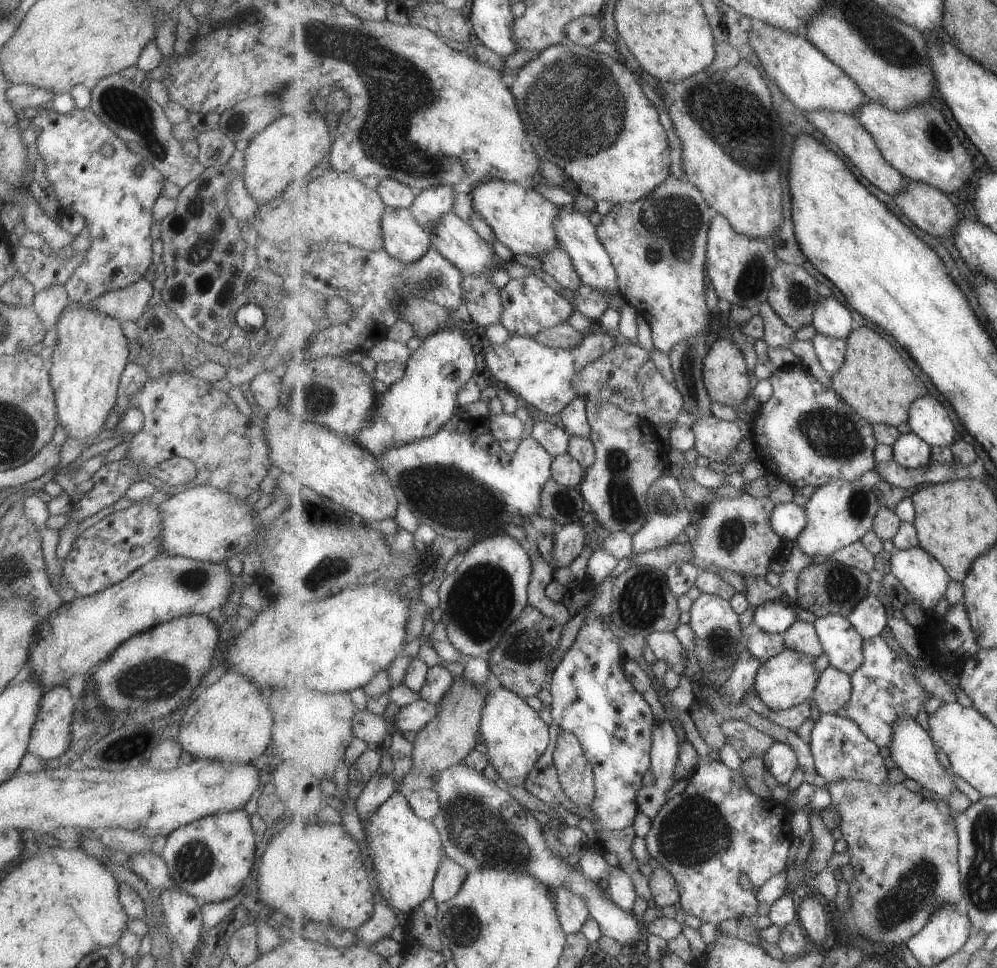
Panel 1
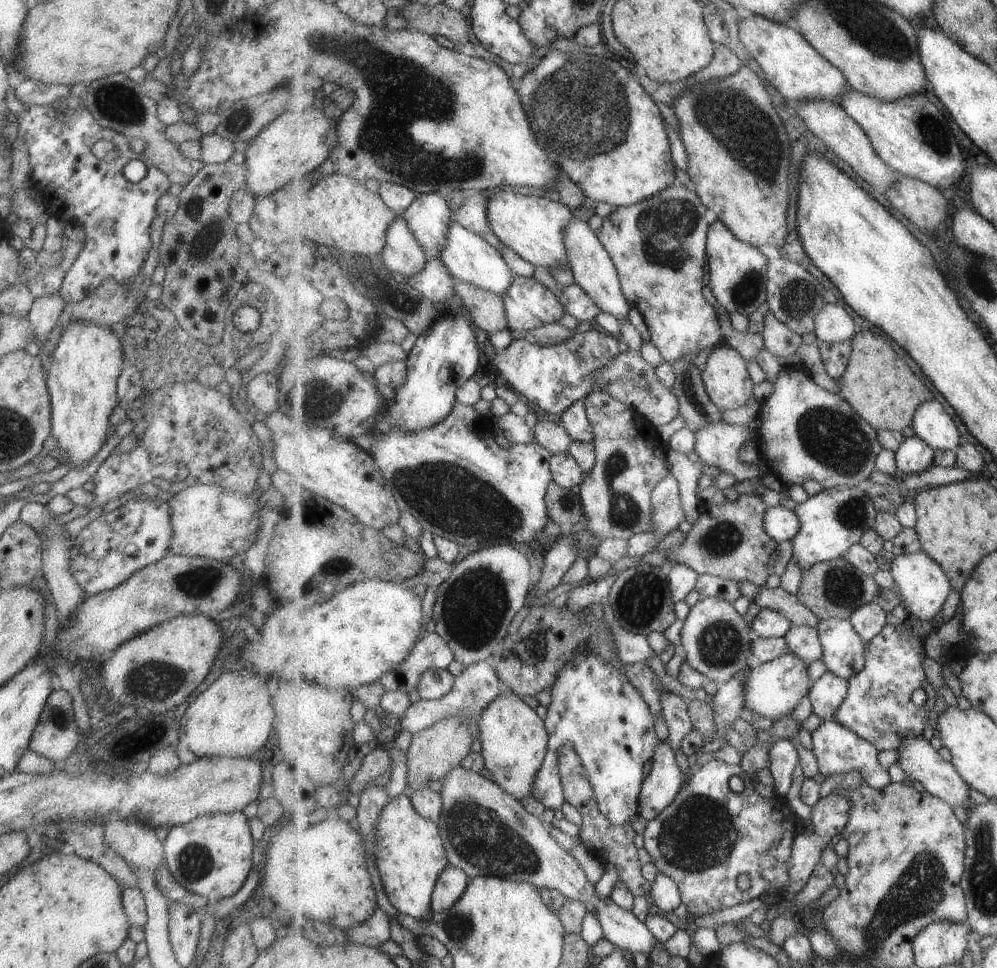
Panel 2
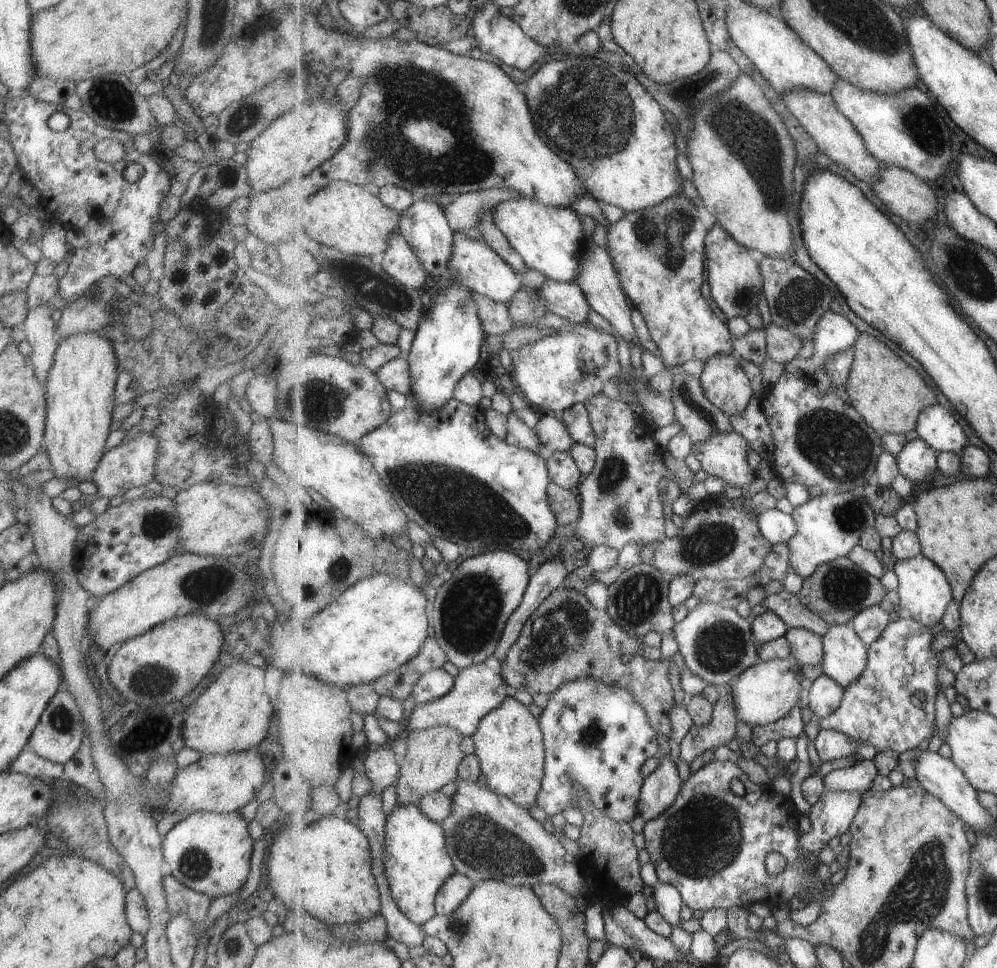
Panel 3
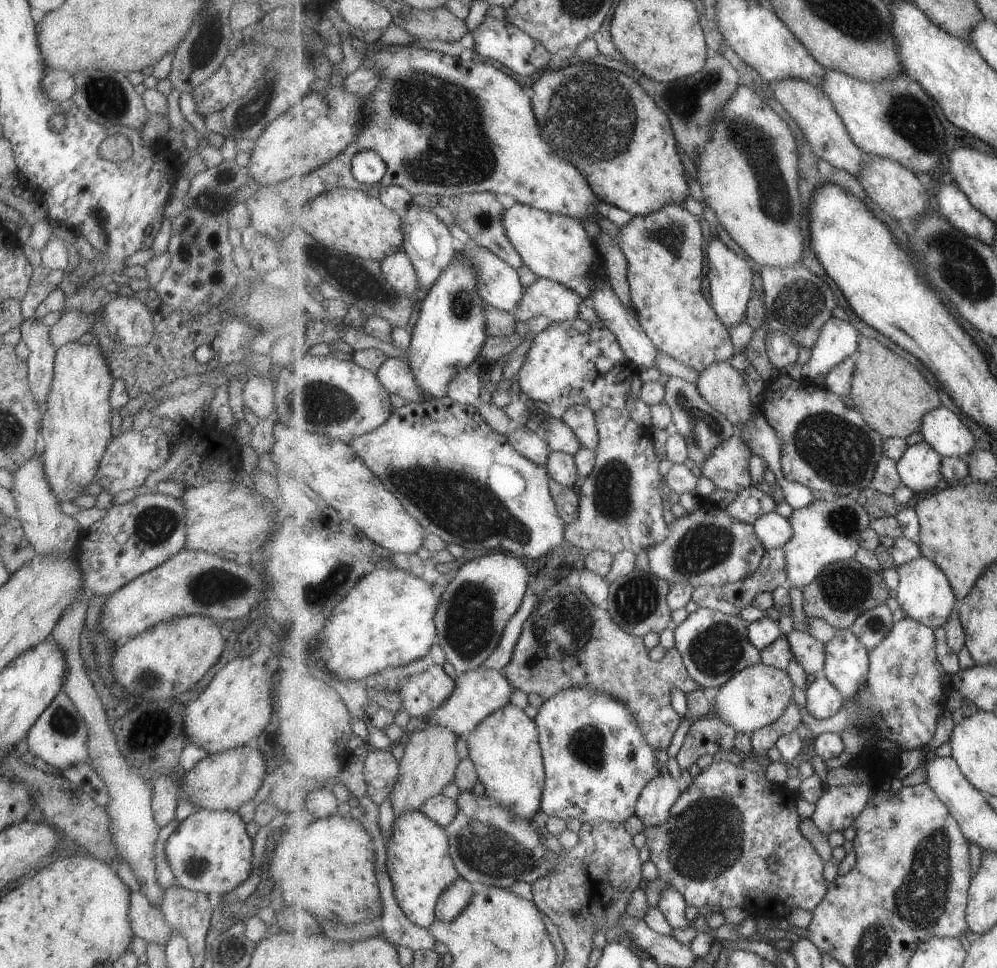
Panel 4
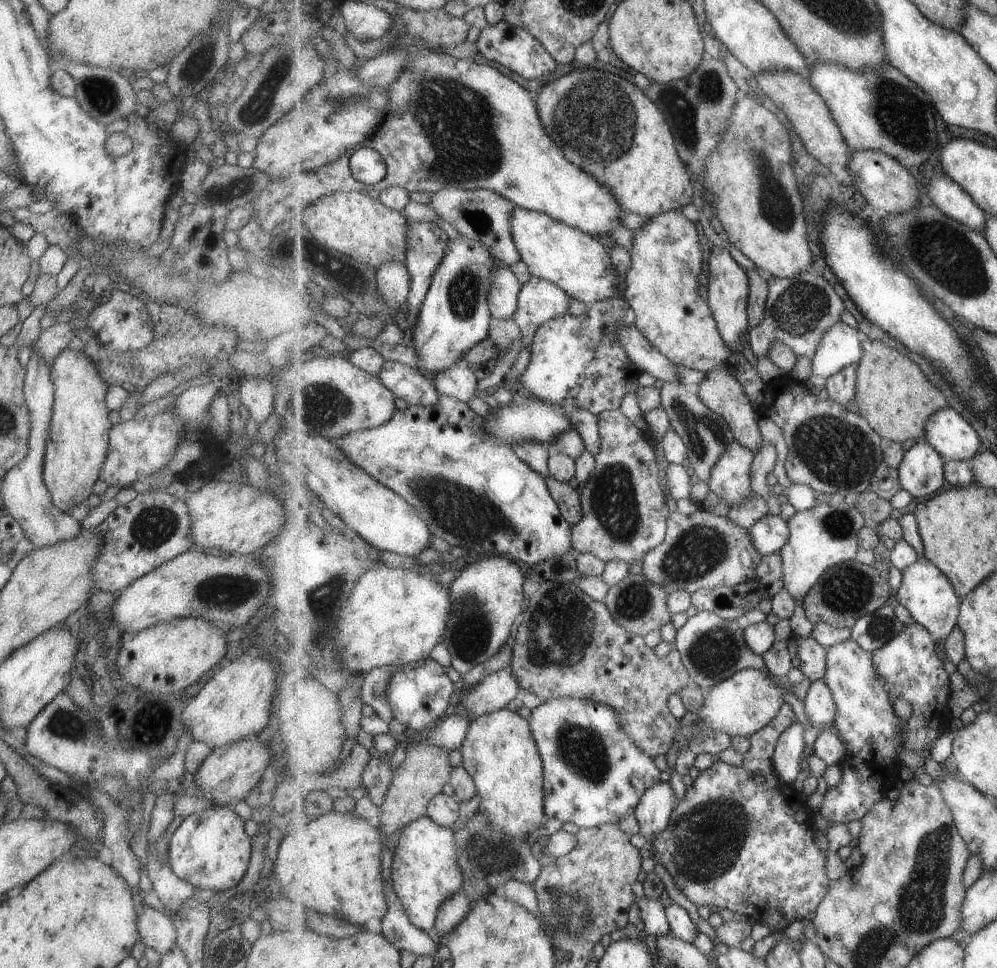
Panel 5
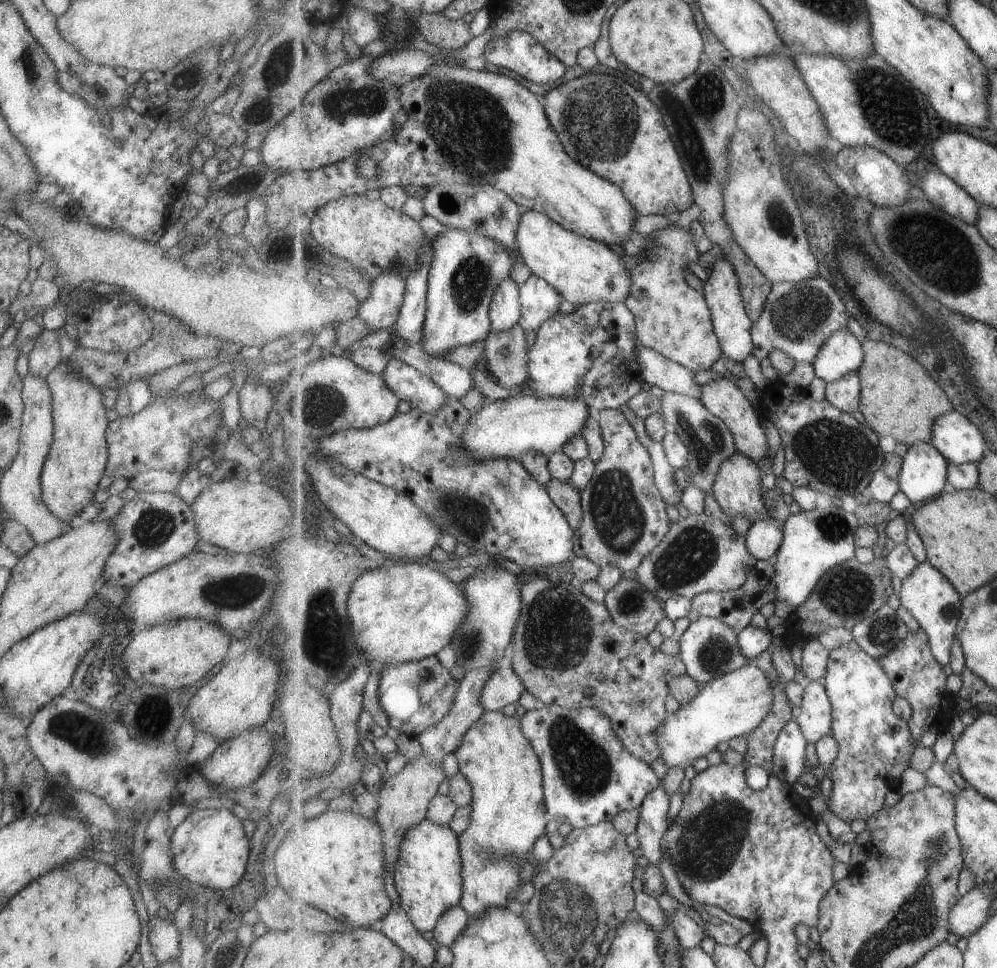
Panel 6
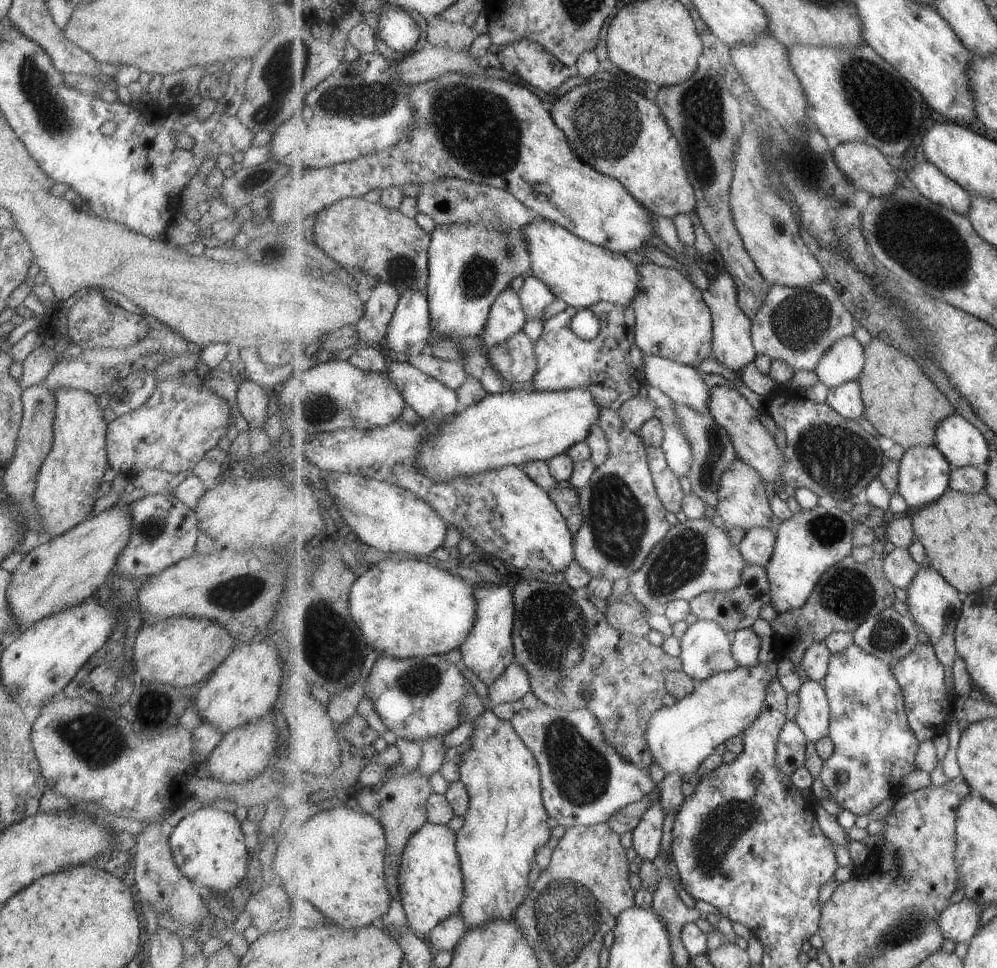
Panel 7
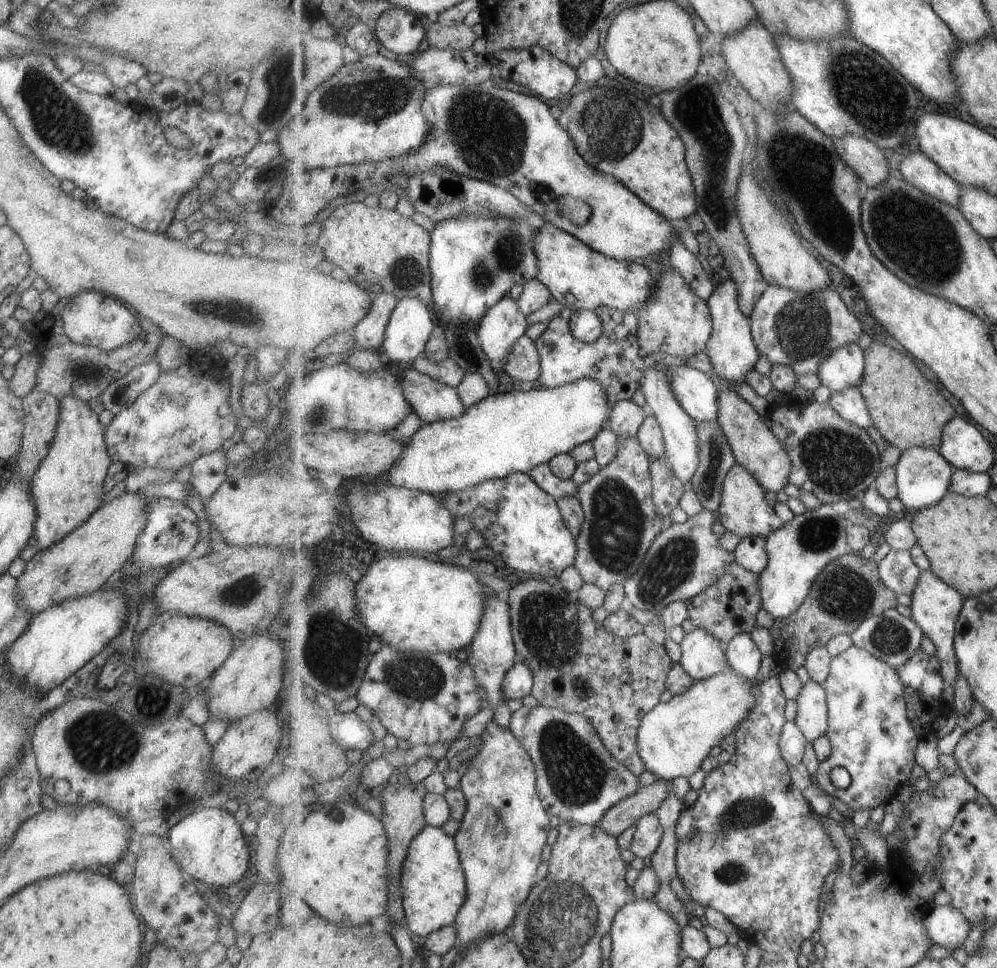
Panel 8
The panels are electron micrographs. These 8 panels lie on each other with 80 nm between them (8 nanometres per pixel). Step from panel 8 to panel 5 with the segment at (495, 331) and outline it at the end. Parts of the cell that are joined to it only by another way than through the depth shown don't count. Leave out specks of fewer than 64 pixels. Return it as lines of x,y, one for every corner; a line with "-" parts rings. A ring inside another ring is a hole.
497,267
492,274
488,305
492,316
501,320
513,319
518,309
522,286
510,267

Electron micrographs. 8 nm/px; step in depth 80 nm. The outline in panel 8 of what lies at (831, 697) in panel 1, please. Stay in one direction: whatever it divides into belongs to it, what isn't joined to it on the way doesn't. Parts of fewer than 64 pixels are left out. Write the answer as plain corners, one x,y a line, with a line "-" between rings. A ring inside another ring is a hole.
809,679
801,689
797,706
795,722
808,742
813,744
820,736
828,734
828,694
823,684

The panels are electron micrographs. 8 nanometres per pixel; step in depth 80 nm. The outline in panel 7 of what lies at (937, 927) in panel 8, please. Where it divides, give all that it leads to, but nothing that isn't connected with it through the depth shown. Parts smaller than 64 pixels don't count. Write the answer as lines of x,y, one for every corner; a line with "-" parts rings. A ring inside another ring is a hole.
963,899
958,904
948,905
939,918
939,930
945,940
956,943
971,944
980,931
981,904

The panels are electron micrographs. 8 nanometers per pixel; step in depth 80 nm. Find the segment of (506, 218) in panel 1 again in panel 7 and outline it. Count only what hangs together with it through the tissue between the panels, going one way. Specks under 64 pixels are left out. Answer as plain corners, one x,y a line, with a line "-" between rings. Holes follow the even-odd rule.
547,218
533,220
525,228
525,236
533,262
532,275
545,282
569,307
589,309
603,301
632,306
641,284
641,272
624,254
591,244

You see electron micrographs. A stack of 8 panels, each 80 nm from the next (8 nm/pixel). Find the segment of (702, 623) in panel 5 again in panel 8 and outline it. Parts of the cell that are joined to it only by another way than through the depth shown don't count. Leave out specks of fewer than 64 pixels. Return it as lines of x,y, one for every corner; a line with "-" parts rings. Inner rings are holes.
694,627
684,635
680,663
696,681
731,670
726,655
727,644
706,628

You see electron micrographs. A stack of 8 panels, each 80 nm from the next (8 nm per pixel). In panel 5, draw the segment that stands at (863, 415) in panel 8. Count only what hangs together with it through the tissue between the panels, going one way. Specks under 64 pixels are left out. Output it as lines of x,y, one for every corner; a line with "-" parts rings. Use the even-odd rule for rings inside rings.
850,364
826,379
824,395
841,406
855,402
857,396
858,364

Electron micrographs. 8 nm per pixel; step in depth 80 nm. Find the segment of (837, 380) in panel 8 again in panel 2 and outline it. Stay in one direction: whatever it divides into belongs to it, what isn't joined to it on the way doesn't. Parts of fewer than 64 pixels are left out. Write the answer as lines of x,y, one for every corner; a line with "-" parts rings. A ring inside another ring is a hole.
827,303
816,316
815,339
834,345
851,341
859,332
853,317
838,303

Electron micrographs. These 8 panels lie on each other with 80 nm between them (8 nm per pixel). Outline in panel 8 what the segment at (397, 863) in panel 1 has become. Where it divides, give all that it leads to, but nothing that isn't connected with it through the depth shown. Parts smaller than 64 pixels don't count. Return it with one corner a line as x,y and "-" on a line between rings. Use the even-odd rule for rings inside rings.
426,825
410,844
404,862
402,889
405,922
417,940
427,938
438,928
455,924
468,895
468,882
455,837
449,836
442,827

